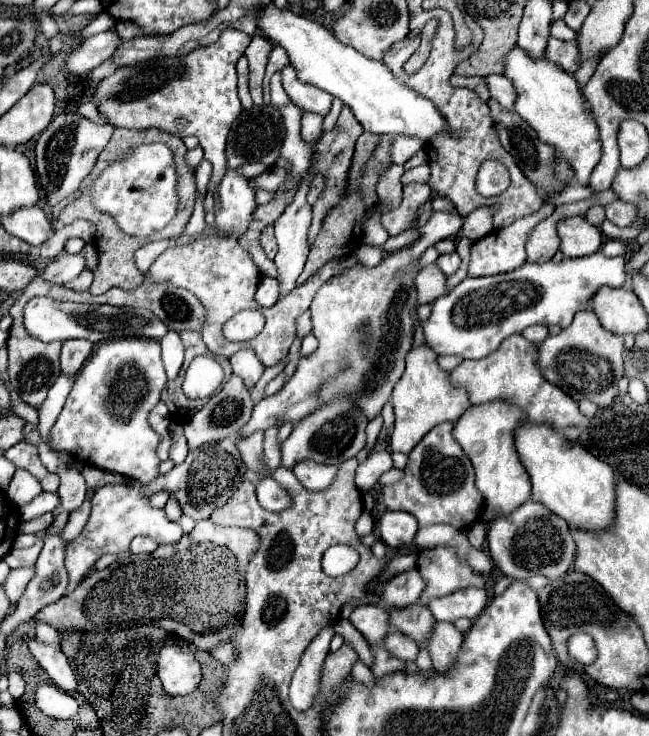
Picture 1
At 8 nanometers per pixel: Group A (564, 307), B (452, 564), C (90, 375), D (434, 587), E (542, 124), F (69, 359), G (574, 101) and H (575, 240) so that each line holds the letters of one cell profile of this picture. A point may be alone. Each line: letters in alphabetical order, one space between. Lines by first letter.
A
B D
C
E G
F
H

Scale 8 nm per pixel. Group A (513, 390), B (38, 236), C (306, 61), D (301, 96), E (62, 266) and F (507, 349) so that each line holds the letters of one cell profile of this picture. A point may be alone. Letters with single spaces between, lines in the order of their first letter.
A F
B
C
D
E

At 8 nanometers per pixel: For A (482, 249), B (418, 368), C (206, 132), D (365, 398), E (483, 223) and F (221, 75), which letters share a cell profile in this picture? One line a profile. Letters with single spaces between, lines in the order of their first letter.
A
B
C F
D
E

